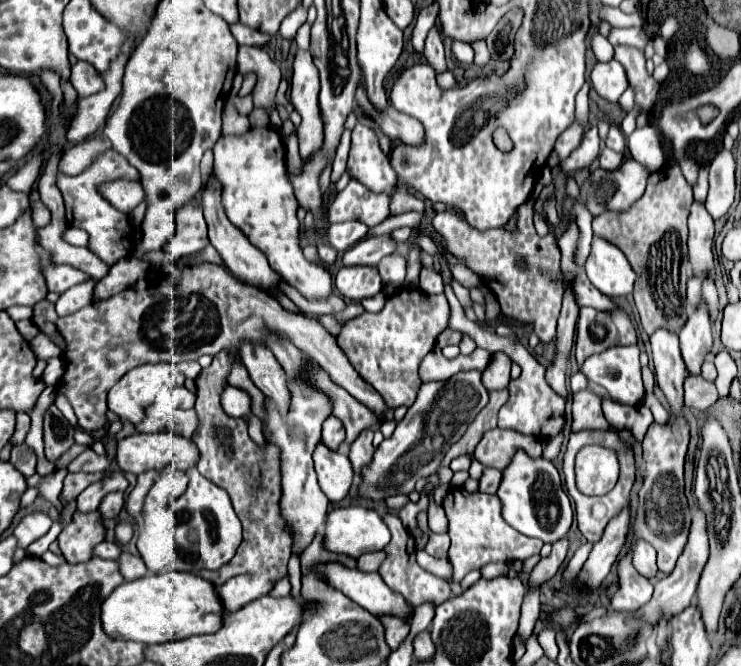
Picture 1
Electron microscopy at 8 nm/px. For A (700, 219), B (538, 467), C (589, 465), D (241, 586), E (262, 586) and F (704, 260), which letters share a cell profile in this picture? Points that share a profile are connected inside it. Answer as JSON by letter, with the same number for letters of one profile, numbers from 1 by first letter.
{"A":1,"B":2,"C":3,"D":4,"E":4,"F":1}

